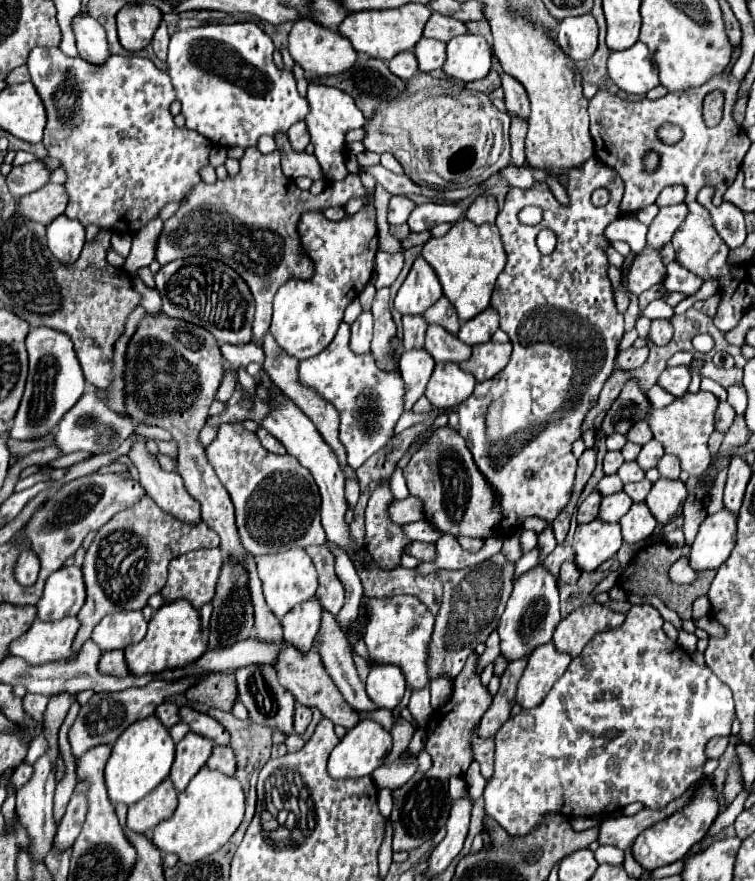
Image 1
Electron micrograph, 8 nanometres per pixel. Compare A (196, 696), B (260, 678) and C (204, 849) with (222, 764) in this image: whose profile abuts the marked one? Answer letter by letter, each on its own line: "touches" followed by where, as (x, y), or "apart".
A: apart
B: apart
C: touches (218, 770)

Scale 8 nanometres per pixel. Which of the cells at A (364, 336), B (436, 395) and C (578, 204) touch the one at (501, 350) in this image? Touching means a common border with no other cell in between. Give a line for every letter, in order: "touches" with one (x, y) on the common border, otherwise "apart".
A: apart
B: touches (467, 372)
C: touches (502, 369)

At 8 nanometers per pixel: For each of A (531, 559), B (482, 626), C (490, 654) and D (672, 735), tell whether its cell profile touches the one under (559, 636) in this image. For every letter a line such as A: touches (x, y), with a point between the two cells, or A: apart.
A: apart
B: apart
C: apart
D: touches (599, 632)

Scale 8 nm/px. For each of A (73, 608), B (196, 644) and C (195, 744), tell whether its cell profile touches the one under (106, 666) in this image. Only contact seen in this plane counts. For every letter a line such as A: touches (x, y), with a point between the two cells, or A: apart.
A: apart
B: touches (126, 663)
C: apart

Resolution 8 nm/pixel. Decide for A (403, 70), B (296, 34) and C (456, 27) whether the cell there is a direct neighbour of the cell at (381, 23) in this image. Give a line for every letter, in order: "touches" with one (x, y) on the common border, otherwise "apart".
A: touches (399, 52)
B: touches (349, 41)
C: touches (425, 22)

